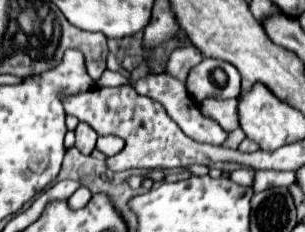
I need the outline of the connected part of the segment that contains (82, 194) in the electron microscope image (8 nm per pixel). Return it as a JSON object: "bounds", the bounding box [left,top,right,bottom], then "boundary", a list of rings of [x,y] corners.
{"bounds":[68,188,92,210],"boundary":[[[78,188],[70,198],[68,198],[68,206],[72,210],[80,210],[84,208],[84,204],[88,204],[88,200],[92,198],[92,192],[88,188]]]}

